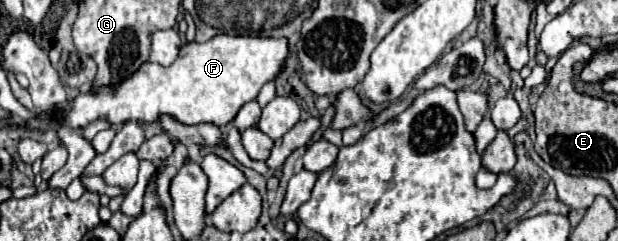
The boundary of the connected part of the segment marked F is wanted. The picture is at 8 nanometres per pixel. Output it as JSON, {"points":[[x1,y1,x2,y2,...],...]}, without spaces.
{"points":[[218,34,204,44,186,44,176,62,168,68,146,62,118,86,104,86,96,94,92,90,78,94,70,104,70,110,62,114,62,120,70,128,84,128,102,116,106,116,110,124,122,124,128,120,140,120,140,124,146,124,158,120,162,114,170,114,182,124,210,122,226,126,234,120,242,104,256,100,260,88,282,74,286,58,286,38]]}

